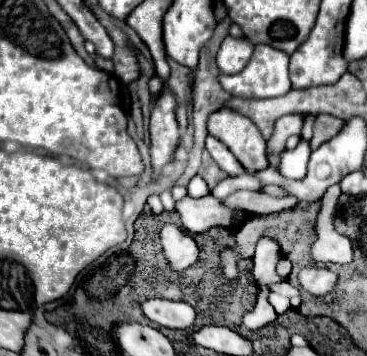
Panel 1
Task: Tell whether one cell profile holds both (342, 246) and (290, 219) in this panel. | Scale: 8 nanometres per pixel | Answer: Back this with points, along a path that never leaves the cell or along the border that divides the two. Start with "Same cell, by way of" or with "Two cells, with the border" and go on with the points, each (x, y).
Two cells, with the border (320, 263), (317, 263), (312, 258), (311, 248), (317, 239), (316, 223), (318, 213), (321, 209), (321, 200)

